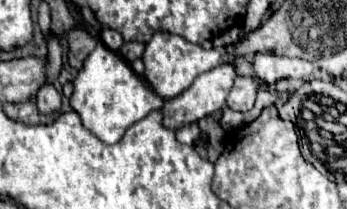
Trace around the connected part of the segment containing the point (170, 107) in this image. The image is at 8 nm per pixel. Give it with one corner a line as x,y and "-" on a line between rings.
224,63
224,65
218,65
218,67
198,75
186,91
182,91
180,95
176,95
174,99
164,103
164,125
170,129
178,129
182,125
194,123
206,115
212,115
214,111
220,111
226,103
226,95
230,93
236,77
238,77
238,73
236,73
234,63

